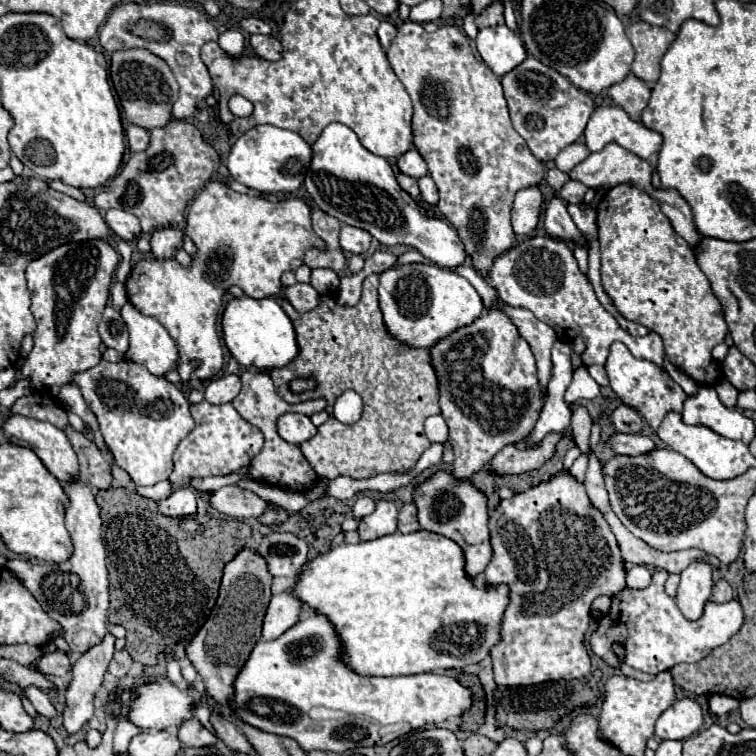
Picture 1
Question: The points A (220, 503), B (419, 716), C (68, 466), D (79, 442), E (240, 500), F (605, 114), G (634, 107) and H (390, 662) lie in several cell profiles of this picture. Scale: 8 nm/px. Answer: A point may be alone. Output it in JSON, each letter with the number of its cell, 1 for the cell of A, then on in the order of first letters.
{"A":1,"B":2,"C":3,"D":4,"E":1,"F":5,"G":6,"H":7}

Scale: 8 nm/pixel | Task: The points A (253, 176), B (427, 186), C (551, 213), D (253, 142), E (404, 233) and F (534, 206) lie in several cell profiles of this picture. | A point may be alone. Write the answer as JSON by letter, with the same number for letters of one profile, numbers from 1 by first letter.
{"A":1,"B":2,"C":3,"D":1,"E":4,"F":5}

